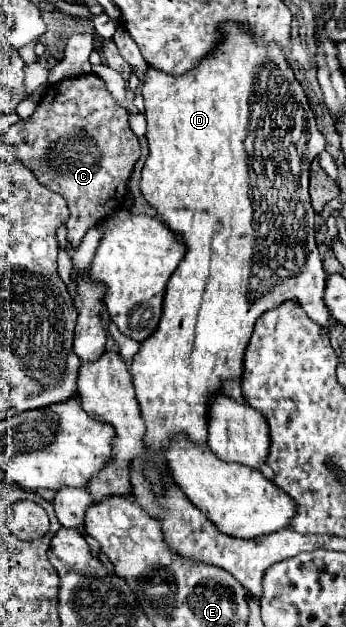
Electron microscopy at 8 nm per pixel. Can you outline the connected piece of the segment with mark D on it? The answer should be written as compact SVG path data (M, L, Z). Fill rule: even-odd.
M225 21L219 27L219 41L209 57L203 57L195 69L181 77L149 67L143 75L143 99L147 119L149 157L141 173L141 195L159 213L165 225L179 233L187 243L187 253L169 279L163 317L157 331L141 343L131 363L133 385L141 405L141 417L147 425L149 459L163 469L167 495L155 497L141 469L143 459L133 461L133 501L151 517L161 521L165 541L175 553L209 561L229 571L247 591L261 597L261 577L265 569L301 551L315 551L317 537L299 535L283 529L257 539L235 539L221 533L209 519L179 491L167 473L163 449L171 433L185 431L193 441L207 439L207 403L221 389L221 383L243 373L243 353L251 337L253 325L267 309L283 301L295 301L309 313L329 337L329 311L323 303L327 273L323 269L315 243L315 211L309 199L309 165L325 149L325 137L315 125L315 115L307 103L301 83L295 79L285 53L275 43L263 43L251 37L247 23Z

